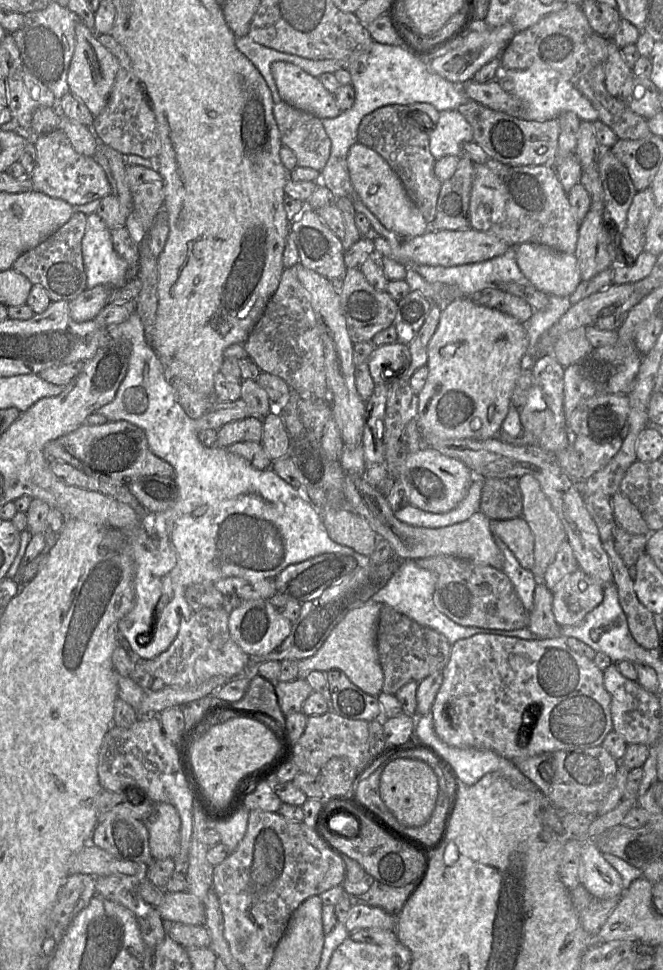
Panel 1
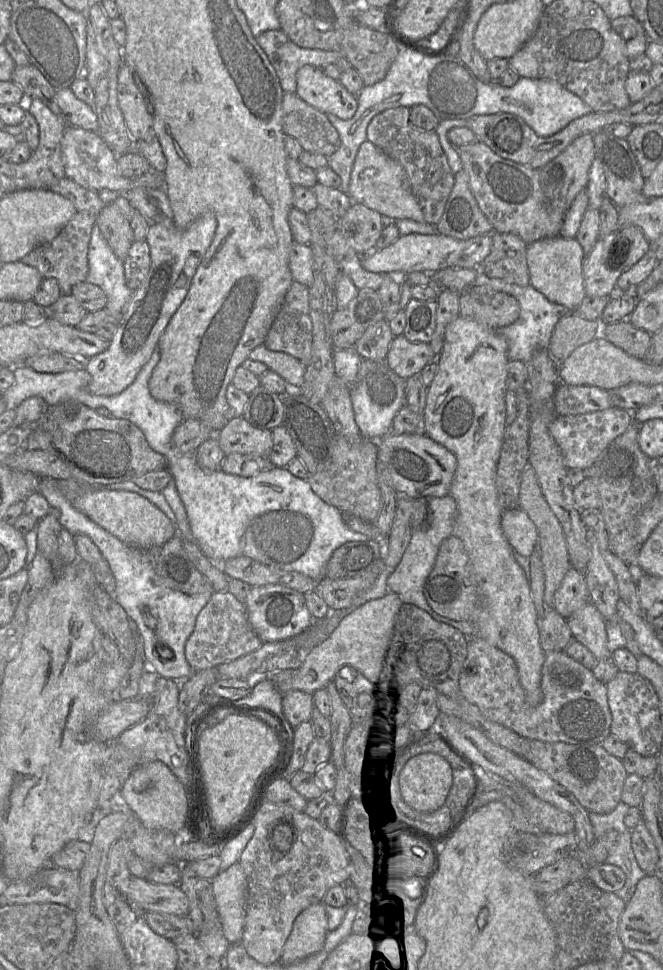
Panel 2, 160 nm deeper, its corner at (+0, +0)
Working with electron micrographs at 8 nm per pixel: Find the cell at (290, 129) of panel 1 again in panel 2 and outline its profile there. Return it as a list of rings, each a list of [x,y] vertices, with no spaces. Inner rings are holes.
[[[284,92],[282,97],[282,128],[286,135],[294,137],[304,151],[331,156],[340,145],[337,130],[325,113],[306,103],[296,93]]]

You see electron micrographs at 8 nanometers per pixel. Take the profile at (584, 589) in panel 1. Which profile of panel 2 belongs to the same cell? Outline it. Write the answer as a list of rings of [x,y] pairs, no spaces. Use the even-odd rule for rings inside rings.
[[[592,602],[575,611],[567,623],[573,640],[583,644],[598,660],[612,655],[607,648],[606,621]]]

